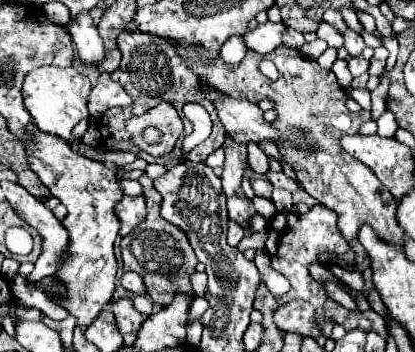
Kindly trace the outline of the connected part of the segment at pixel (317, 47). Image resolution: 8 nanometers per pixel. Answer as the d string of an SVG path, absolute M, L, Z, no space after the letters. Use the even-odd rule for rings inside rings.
M317 38L315 42L311 42L311 44L303 44L301 46L301 52L303 52L303 56L307 56L307 58L313 58L313 60L317 60L323 52L327 50L327 42L325 40L321 40L321 38Z

